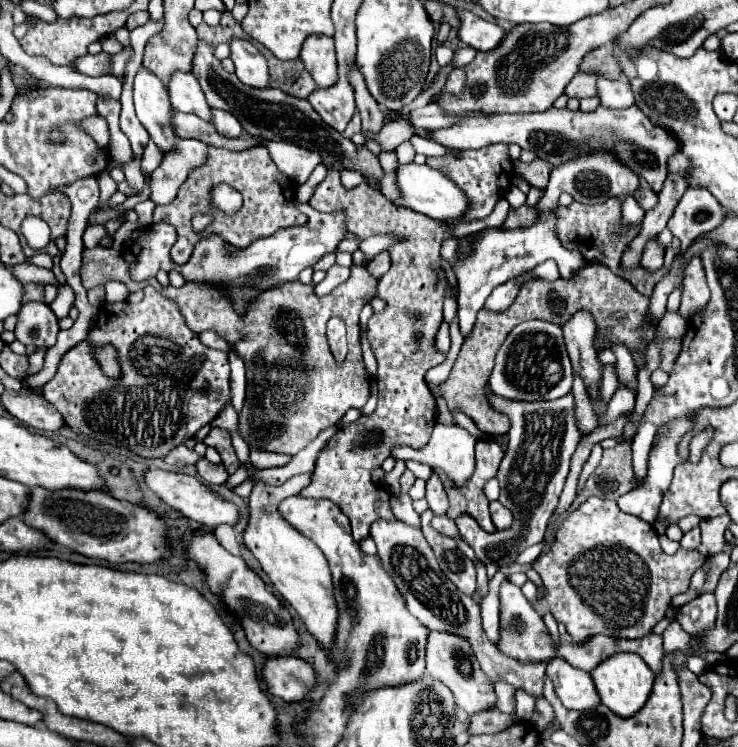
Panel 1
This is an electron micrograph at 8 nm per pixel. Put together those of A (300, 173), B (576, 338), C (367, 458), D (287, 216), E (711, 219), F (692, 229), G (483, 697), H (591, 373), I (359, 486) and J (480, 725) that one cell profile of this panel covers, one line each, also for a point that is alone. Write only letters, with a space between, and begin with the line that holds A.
A
B H
C I
D
E F
G
J

